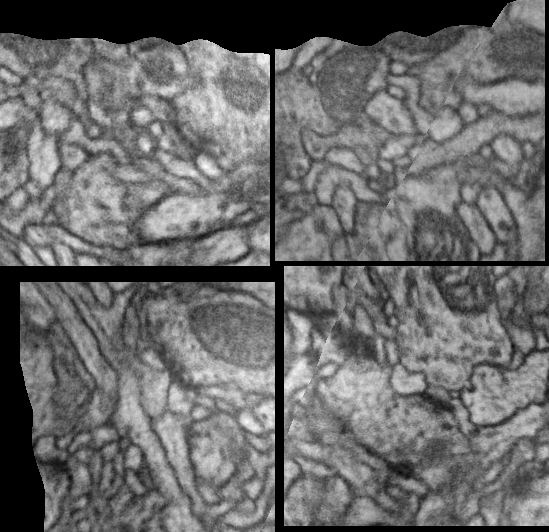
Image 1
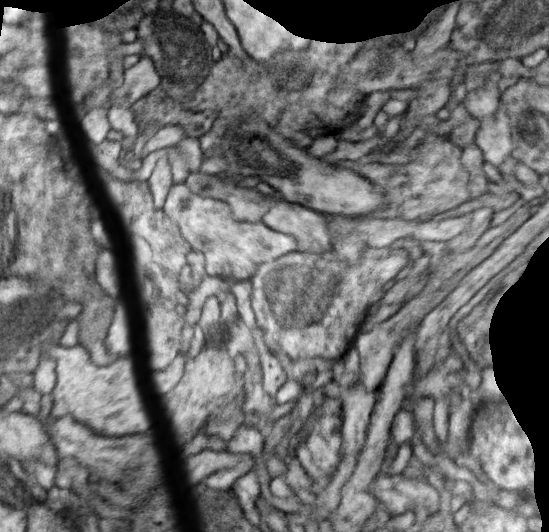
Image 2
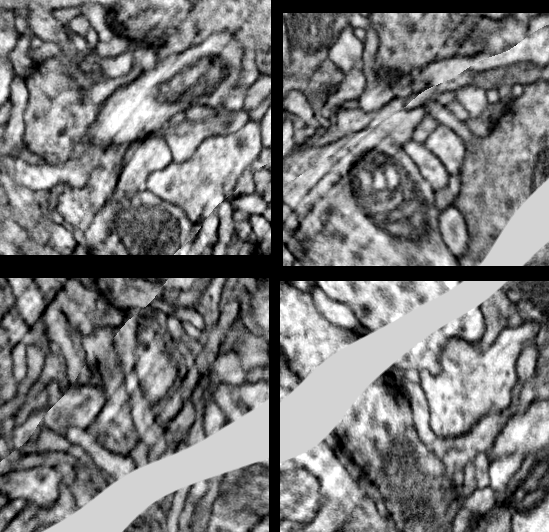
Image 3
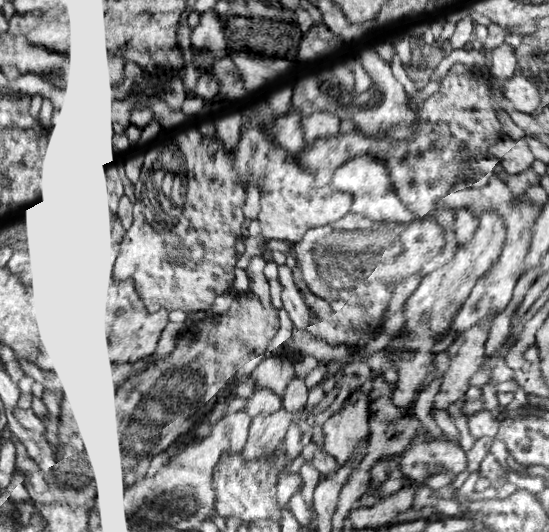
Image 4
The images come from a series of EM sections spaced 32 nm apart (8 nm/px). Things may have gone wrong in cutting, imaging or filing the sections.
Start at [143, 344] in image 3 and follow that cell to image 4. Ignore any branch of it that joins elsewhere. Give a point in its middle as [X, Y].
[348, 425]

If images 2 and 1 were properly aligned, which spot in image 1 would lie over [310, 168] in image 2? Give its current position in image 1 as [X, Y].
[215, 190]

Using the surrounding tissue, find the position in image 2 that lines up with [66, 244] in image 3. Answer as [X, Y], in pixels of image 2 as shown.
[390, 302]

